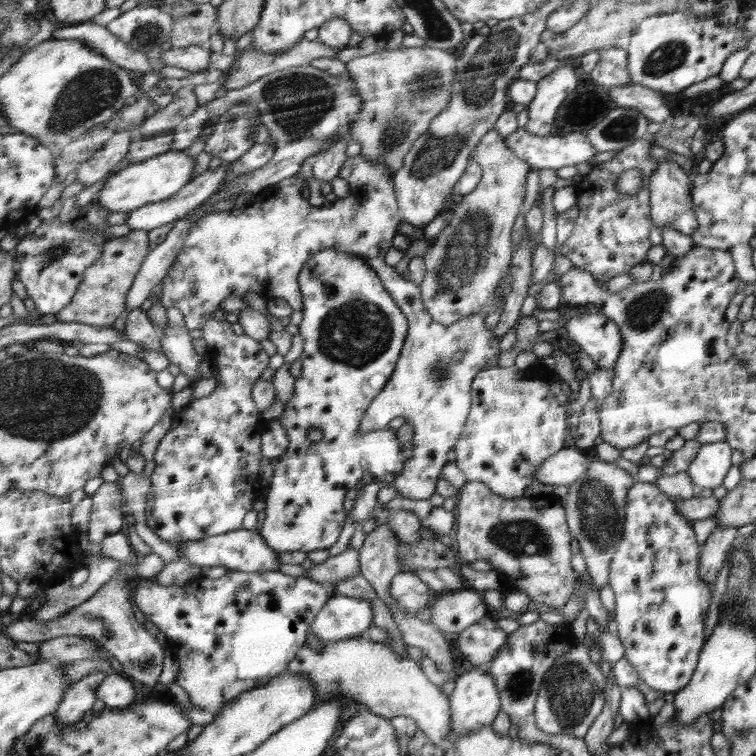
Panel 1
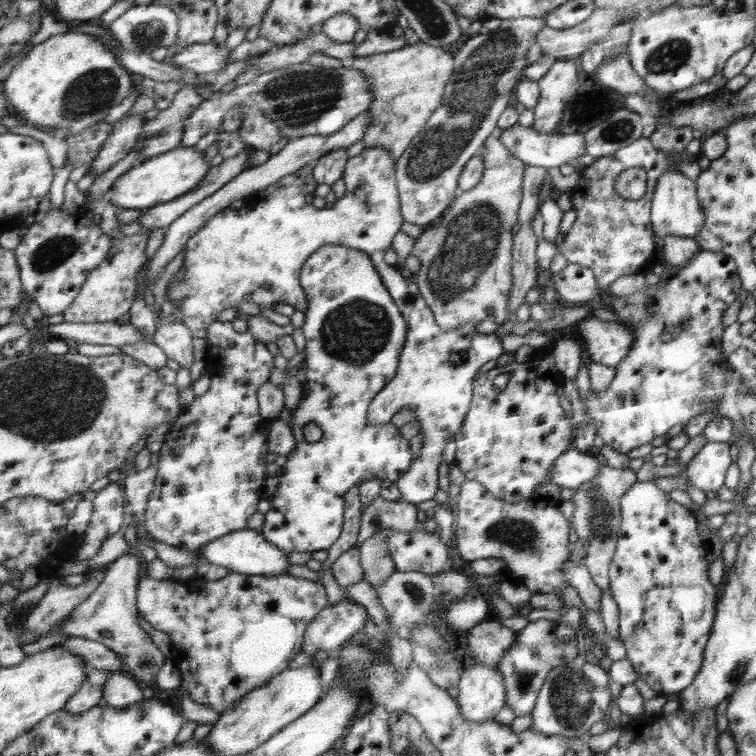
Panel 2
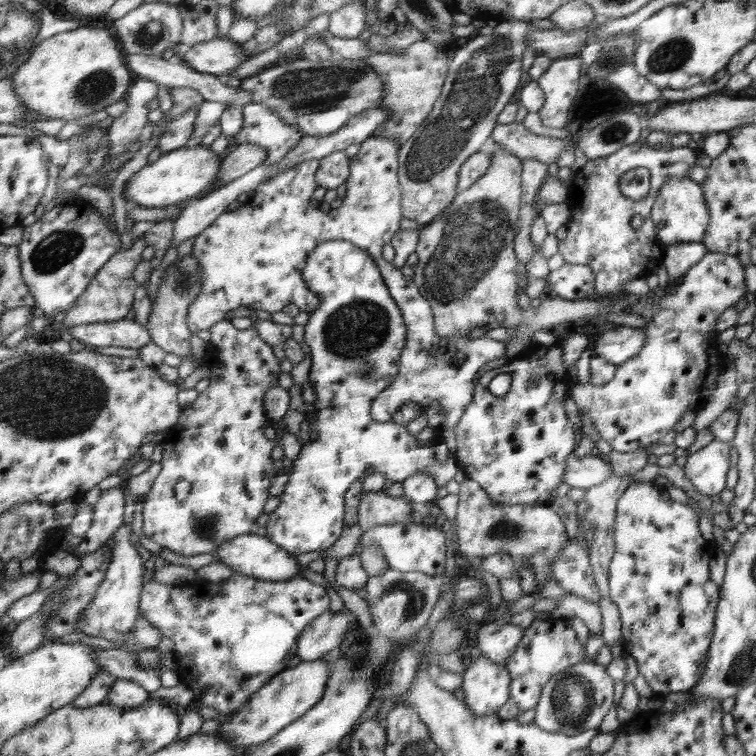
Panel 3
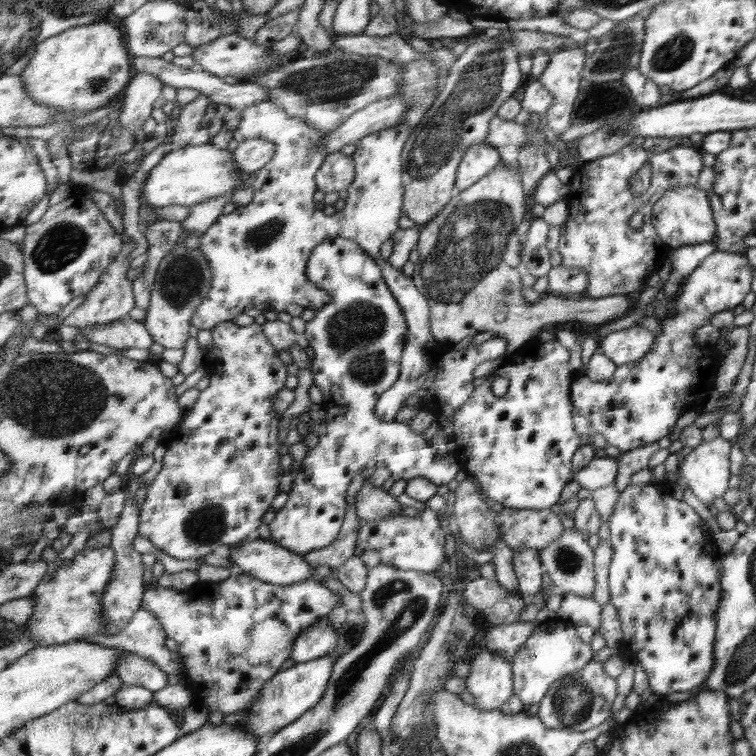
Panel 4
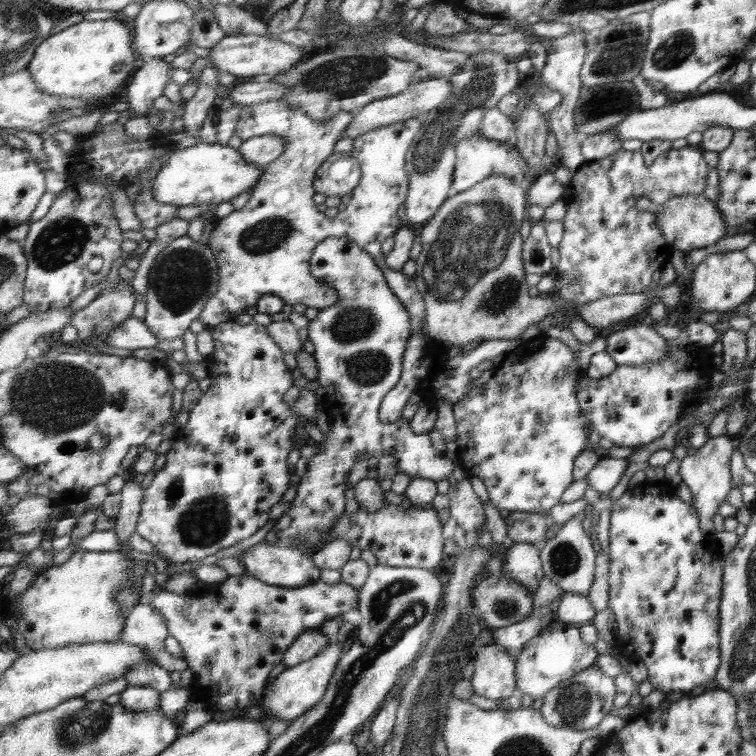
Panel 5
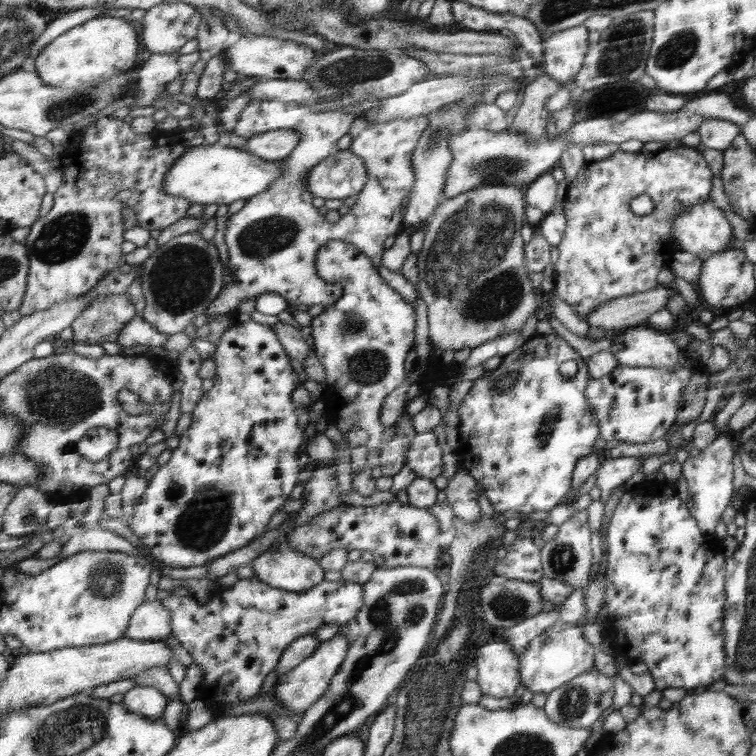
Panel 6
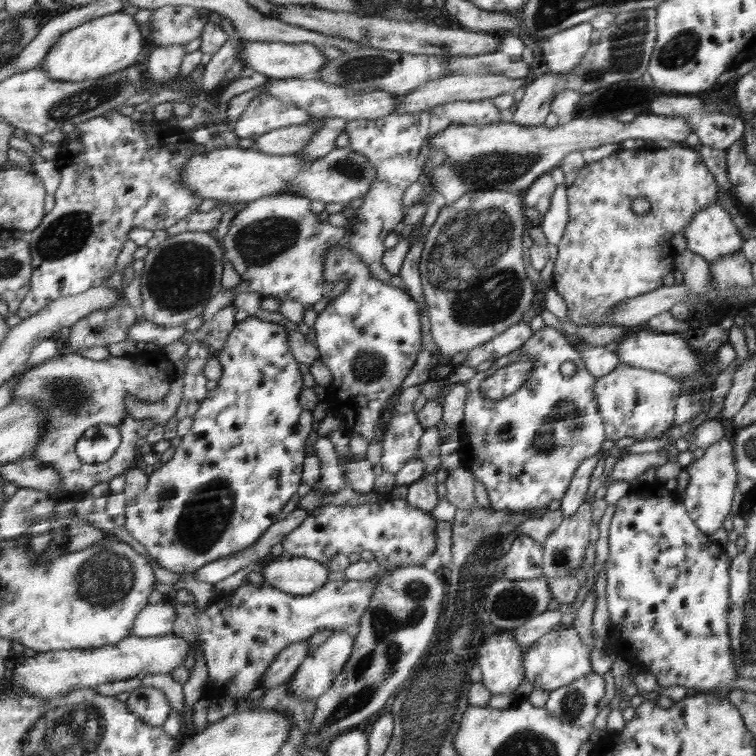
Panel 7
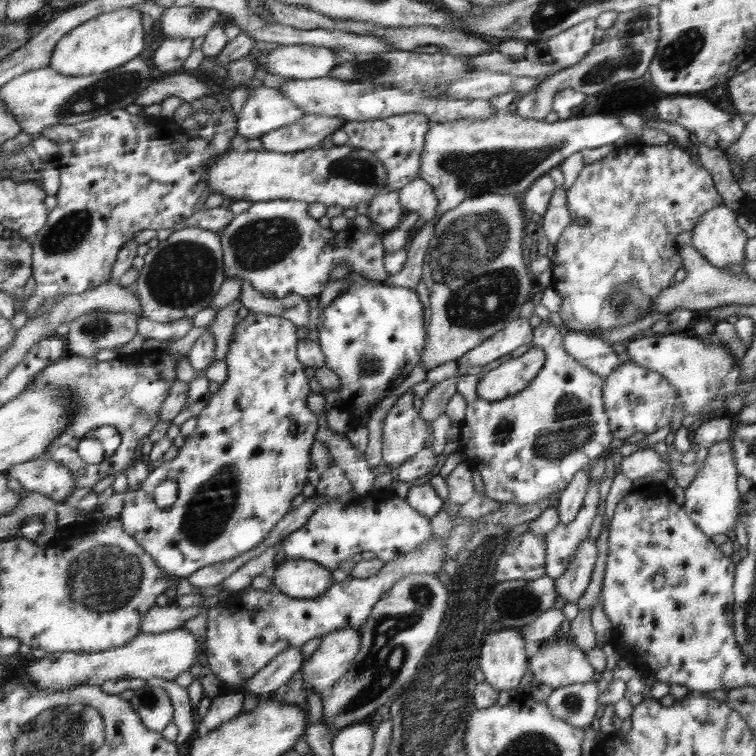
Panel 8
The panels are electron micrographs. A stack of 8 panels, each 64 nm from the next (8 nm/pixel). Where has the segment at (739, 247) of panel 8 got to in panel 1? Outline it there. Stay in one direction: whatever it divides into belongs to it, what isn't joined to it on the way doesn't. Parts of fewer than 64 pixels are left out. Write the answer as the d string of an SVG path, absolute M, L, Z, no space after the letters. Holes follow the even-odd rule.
M673 160L658 170L658 178L650 180L654 190L654 224L672 226L674 230L690 236L698 229L698 217L692 209L693 182L684 169Z

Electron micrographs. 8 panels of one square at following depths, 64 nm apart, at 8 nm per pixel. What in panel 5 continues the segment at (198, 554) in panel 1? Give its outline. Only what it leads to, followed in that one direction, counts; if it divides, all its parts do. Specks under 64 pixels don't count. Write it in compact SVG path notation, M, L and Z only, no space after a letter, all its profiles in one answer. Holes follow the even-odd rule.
M260 542L251 548L244 550L243 560L240 561L245 566L246 574L254 578L261 579L262 582L270 583L272 586L282 586L284 588L300 588L308 584L320 581L320 570L310 554L306 554L293 546Z

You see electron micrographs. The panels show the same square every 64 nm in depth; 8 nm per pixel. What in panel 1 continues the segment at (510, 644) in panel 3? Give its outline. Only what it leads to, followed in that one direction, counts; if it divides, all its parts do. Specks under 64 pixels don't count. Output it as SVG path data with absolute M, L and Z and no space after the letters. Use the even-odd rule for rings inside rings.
M486 619L469 626L452 640L453 645L473 665L489 665L496 658L496 654L500 652L500 648L506 644L508 638L509 634L500 629L496 621Z

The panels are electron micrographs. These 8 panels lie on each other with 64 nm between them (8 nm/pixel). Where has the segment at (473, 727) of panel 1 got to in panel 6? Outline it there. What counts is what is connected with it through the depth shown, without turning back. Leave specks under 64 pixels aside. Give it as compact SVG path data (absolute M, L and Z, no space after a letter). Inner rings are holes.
M502 638L490 640L480 648L476 683L484 694L496 698L514 695L520 686L521 663L512 645Z

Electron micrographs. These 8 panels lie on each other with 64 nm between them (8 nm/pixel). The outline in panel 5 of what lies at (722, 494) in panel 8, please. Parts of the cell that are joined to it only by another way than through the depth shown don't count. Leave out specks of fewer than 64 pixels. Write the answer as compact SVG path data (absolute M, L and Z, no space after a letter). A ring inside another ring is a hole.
M724 434L712 437L698 447L695 454L686 455L681 460L679 474L693 494L693 508L698 510L697 514L702 518L702 530L707 533L712 532L712 528L714 528L712 516L718 512L720 504L726 500L726 496L732 490L732 478L730 478L730 456L732 456L732 452L734 452L734 442L730 440L730 436Z

